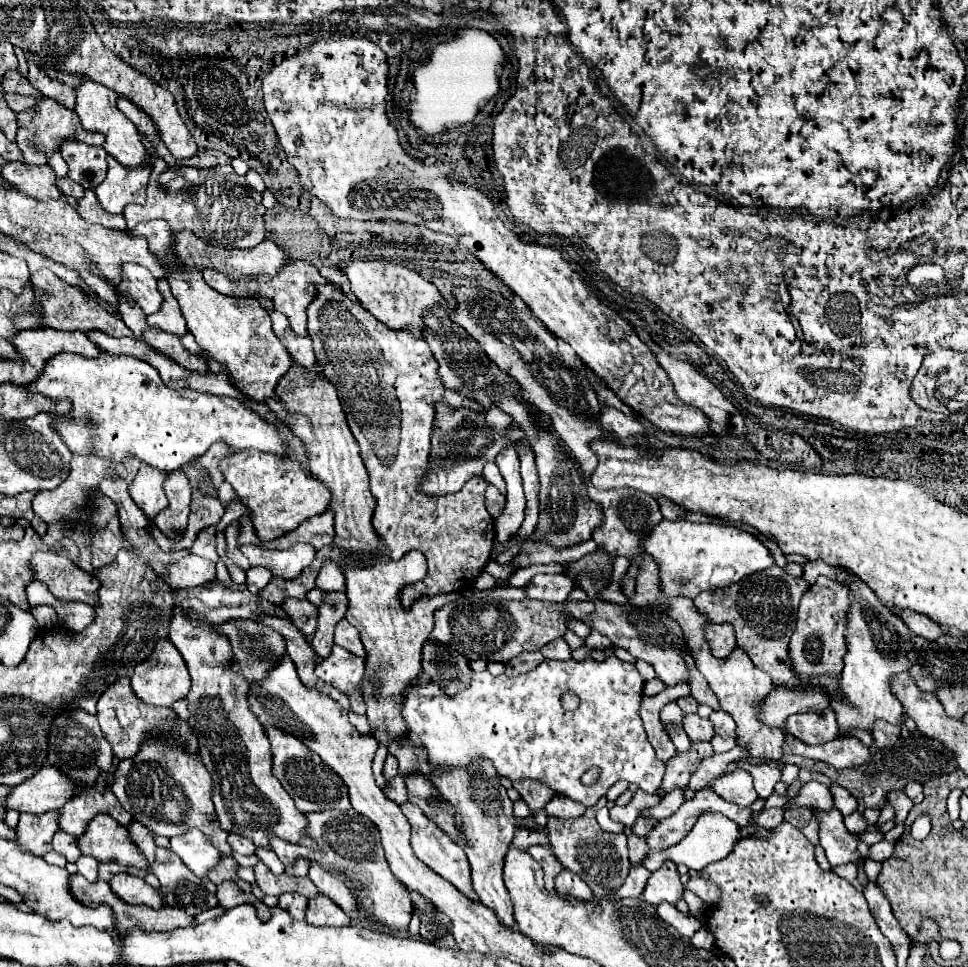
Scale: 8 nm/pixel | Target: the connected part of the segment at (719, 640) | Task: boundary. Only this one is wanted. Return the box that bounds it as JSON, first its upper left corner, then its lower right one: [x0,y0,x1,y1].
[706,624,736,658]

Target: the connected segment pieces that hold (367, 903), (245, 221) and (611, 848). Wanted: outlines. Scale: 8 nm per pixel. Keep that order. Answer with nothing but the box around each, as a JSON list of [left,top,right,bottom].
[[272,808,414,928],[124,158,266,248],[548,798,628,902]]

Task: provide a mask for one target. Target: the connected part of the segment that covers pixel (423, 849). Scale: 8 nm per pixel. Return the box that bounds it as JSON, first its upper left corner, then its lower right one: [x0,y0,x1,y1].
[402,802,478,900]

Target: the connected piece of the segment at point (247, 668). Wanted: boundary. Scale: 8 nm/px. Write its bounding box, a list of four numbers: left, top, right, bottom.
[216,620,286,682]

